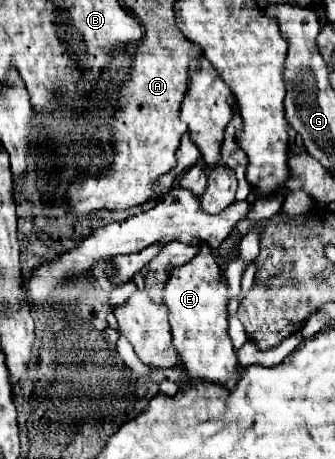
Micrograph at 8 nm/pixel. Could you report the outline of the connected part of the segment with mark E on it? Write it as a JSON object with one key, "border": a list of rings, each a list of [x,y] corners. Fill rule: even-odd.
{"border":[[[201,245],[199,255],[191,263],[171,271],[163,289],[163,303],[169,307],[173,345],[187,375],[193,381],[207,381],[233,389],[239,381],[239,365],[227,335],[227,279],[209,247]]]}

